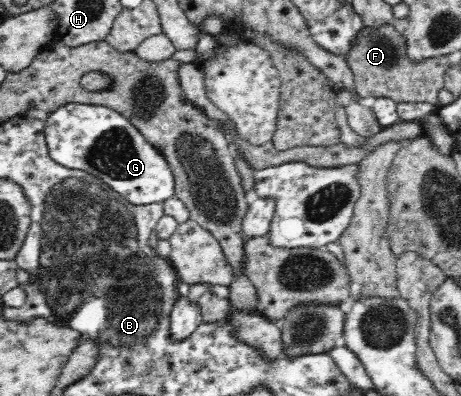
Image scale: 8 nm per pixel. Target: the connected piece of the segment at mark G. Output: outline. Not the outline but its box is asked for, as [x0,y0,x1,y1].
[44,102,176,205]

